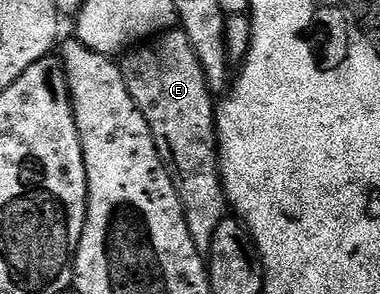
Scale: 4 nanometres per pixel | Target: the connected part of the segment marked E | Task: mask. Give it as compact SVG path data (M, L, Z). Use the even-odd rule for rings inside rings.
M182 29L163 32L151 41L129 50L122 59L124 80L134 97L137 107L143 111L150 125L150 133L154 137L154 145L158 149L164 167L170 173L174 185L178 189L178 197L184 206L186 225L190 229L190 237L194 237L194 245L202 253L208 252L212 244L214 232L218 225L229 214L228 198L224 196L224 183L220 179L220 153L216 137L216 107L214 92L208 87L202 65Z

